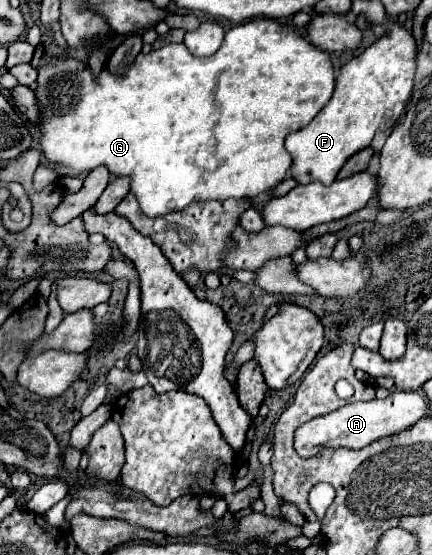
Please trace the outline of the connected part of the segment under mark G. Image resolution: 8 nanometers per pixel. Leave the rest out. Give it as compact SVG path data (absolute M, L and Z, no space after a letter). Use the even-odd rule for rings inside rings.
M257 18L257 20L249 20L245 24L233 26L225 34L223 46L209 58L191 56L183 44L167 44L159 50L151 50L149 54L139 54L125 76L115 76L115 74L103 70L101 76L97 80L93 80L89 66L85 62L77 60L77 58L69 58L69 60L59 58L57 66L45 66L45 60L47 58L43 58L41 66L39 66L39 78L37 78L39 90L35 94L37 94L37 100L39 100L39 108L41 108L41 124L39 124L41 134L43 134L41 146L43 146L47 160L75 168L77 176L87 174L97 164L105 164L109 168L109 172L115 174L115 176L131 176L131 192L137 196L141 210L151 218L165 216L165 214L171 214L171 212L179 212L179 210L183 210L185 206L189 206L191 202L197 202L197 200L222 201L229 198L253 198L253 196L257 196L265 190L273 190L281 180L285 180L285 176L289 174L291 162L293 162L289 152L283 146L287 134L305 128L313 120L313 116L329 102L333 88L335 88L333 64L331 64L329 54L313 48L303 36L297 36L293 30L291 32L285 30L281 24L277 24L275 20L269 20L269 18ZM211 112L213 112L213 116L209 116L209 118L213 122L213 126L211 126L213 144L209 148L205 148L205 130L201 130L201 126L205 124L207 114L211 114Z

